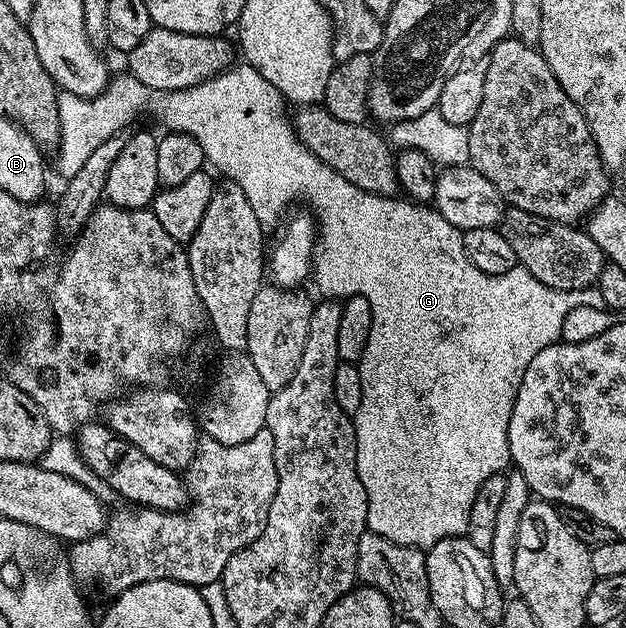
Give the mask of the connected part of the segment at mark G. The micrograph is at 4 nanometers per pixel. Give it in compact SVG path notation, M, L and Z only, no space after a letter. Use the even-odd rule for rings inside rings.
M123 73L123 75L115 74L106 84L105 91L95 99L76 97L72 93L59 90L56 150L58 150L58 171L62 177L75 175L84 166L86 158L103 141L108 141L108 137L125 132L127 130L125 127L144 111L150 111L151 117L162 126L162 129L188 133L188 137L196 137L196 141L200 141L200 149L204 149L207 164L222 179L230 179L236 185L240 185L240 189L244 189L244 197L248 197L248 205L252 205L252 213L256 213L263 228L270 229L274 226L277 228L283 218L282 210L289 203L296 202L297 199L303 199L311 207L309 210L316 220L312 283L315 283L325 294L323 296L328 299L347 299L354 295L362 295L372 310L372 327L369 329L368 342L356 365L360 373L361 385L364 388L364 397L360 401L360 409L356 409L356 413L352 417L356 437L356 469L360 473L360 481L364 481L364 493L368 497L366 526L388 541L399 543L405 547L423 549L436 545L436 541L465 536L468 529L468 513L472 513L472 501L476 501L476 489L480 489L480 485L484 485L484 481L488 481L488 477L503 474L511 466L510 450L508 449L508 421L512 417L512 405L519 395L520 382L523 380L525 370L528 369L528 361L532 361L532 357L536 357L536 353L540 353L540 349L557 343L563 338L562 326L565 325L566 318L577 307L591 307L594 311L602 311L605 308L604 298L598 290L594 287L585 287L583 291L557 291L536 281L536 277L532 277L532 273L528 273L528 269L524 269L520 265L508 269L508 273L484 273L482 269L477 269L476 265L472 264L471 259L467 257L462 232L451 223L444 223L442 215L435 208L407 201L402 197L375 195L357 188L351 181L342 177L336 169L322 163L301 142L294 147L294 143L290 143L290 139L282 139L282 143L286 143L286 147L282 147L282 155L266 155L266 159L234 159L234 155L238 155L238 151L234 151L234 147L230 147L230 143L250 143L250 139L226 139L226 119L218 119L218 83L212 83L209 80L188 89L151 91L149 87L136 81L134 75Z

